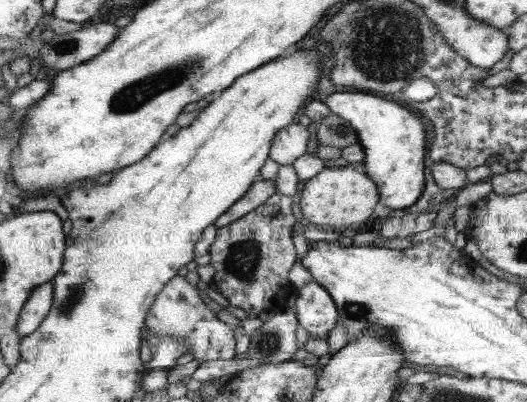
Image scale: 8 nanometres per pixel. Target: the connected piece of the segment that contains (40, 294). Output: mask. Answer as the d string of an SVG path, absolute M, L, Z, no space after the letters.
M51 281L33 289L28 303L22 308L17 321L17 331L21 338L36 332L40 324L46 319L53 304L53 285Z

